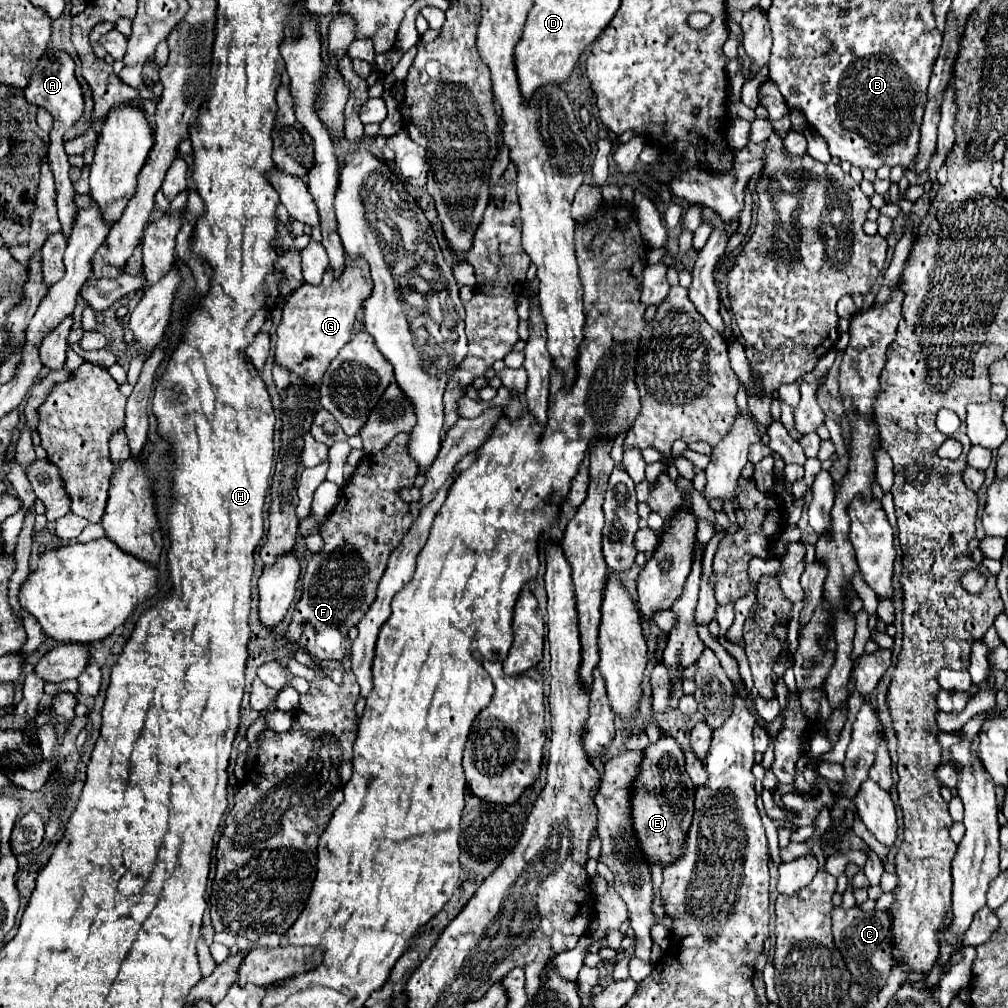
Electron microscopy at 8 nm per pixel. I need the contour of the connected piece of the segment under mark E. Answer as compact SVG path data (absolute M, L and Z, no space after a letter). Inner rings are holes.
M662 734L660 740L646 748L642 776L636 782L636 792L632 794L632 822L640 844L644 844L644 854L650 862L660 862L660 866L672 860L672 852L680 848L694 812L694 788L684 770L684 752L672 736Z

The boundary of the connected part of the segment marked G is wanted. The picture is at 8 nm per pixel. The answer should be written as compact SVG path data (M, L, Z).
M346 254L346 268L336 278L328 268L318 286L302 284L282 306L282 320L276 328L276 352L274 358L290 372L304 376L308 382L320 382L330 362L338 356L340 348L350 342L356 314L362 302L372 294L370 268L364 258L350 258Z

